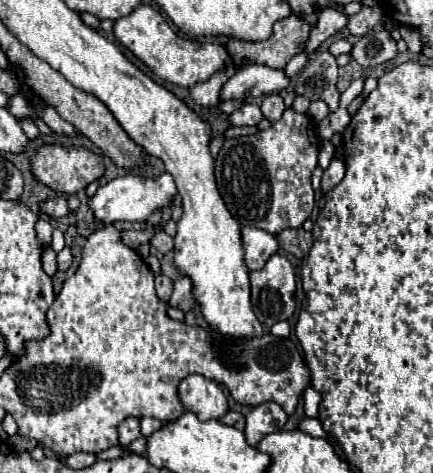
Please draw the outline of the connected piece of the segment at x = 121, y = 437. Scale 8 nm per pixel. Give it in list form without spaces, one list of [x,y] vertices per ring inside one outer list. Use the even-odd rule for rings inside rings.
[[[128,417],[118,425],[118,441],[120,445],[130,445],[140,437],[140,421],[136,417]]]

